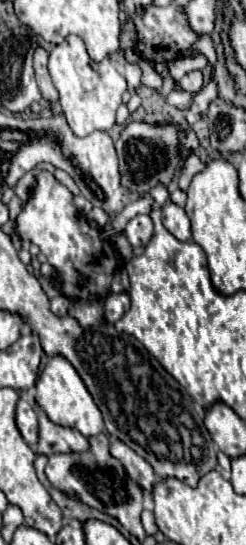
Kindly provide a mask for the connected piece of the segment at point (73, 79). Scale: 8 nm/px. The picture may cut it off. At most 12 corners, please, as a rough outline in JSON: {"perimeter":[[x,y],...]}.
{"perimeter":[[78,36],[48,70],[76,136],[112,128],[126,80]]}

